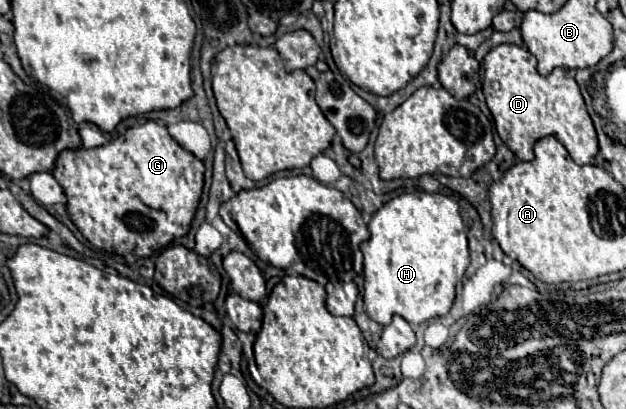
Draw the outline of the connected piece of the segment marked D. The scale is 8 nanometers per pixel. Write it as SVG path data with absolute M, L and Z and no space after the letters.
M500 44L492 48L484 58L484 79L482 91L486 104L492 112L496 132L502 138L502 142L516 154L518 160L532 160L534 144L544 136L556 136L572 156L576 164L590 164L594 156L598 154L598 136L592 124L592 118L586 110L586 102L582 98L582 92L576 84L576 80L568 74L564 68L554 68L548 76L540 76L536 70L536 58L524 48L516 44Z

